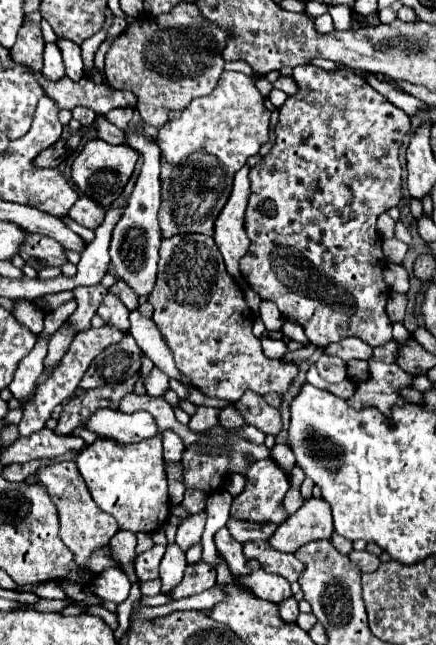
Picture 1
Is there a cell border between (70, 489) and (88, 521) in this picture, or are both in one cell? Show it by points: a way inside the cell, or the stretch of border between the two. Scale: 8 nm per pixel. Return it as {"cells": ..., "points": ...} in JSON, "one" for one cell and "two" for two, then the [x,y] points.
{"cells":"one","points":[[87,522]]}

